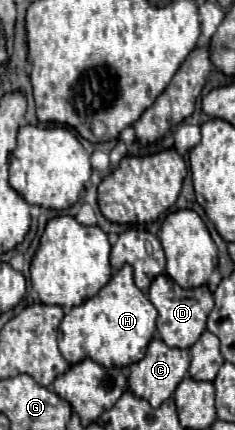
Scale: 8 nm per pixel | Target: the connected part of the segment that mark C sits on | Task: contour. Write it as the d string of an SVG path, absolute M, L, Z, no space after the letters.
M156 337L150 341L146 355L128 367L128 385L136 397L146 399L152 407L160 407L168 397L172 397L178 383L188 375L188 367L190 367L188 349L176 349L176 347L170 349L162 339Z

